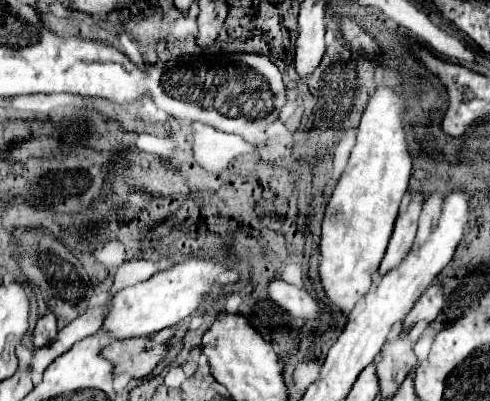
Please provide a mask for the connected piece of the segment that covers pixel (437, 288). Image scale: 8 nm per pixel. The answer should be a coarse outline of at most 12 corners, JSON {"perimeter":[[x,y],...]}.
{"perimeter":[[435,279],[405,319],[433,321],[443,307],[443,285]]}

